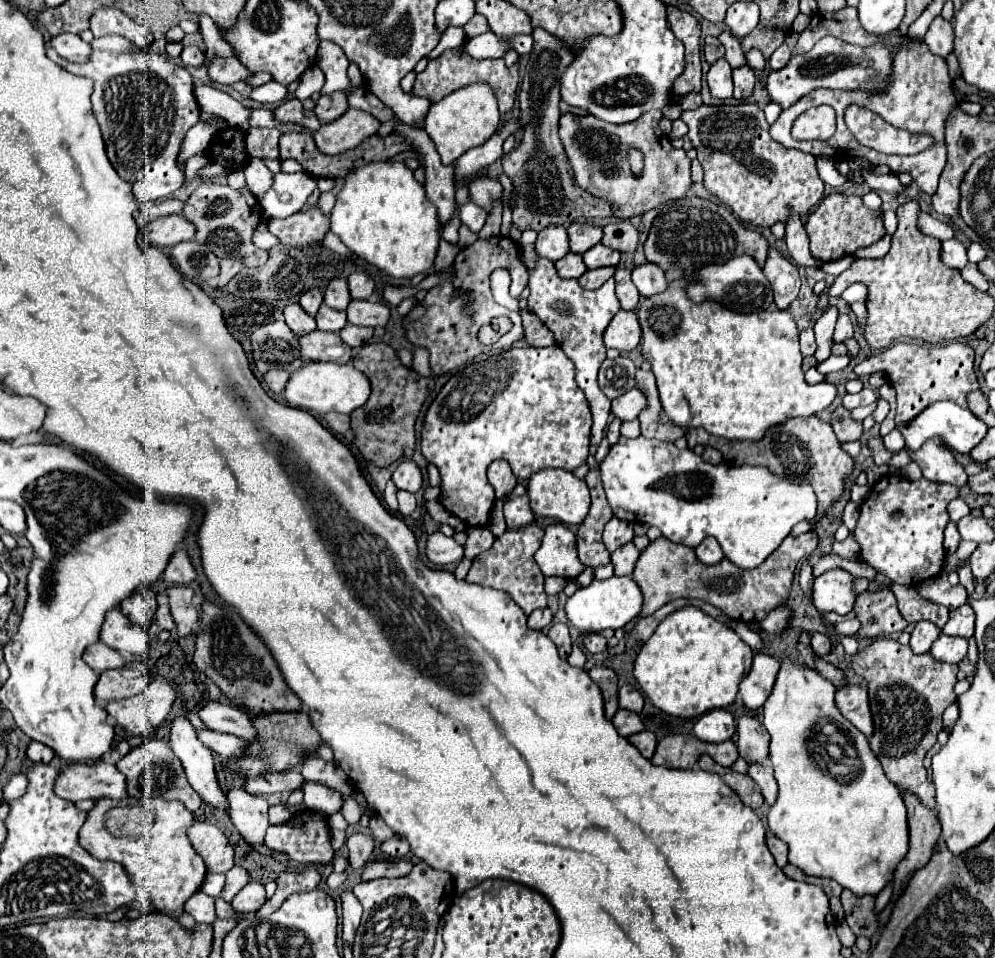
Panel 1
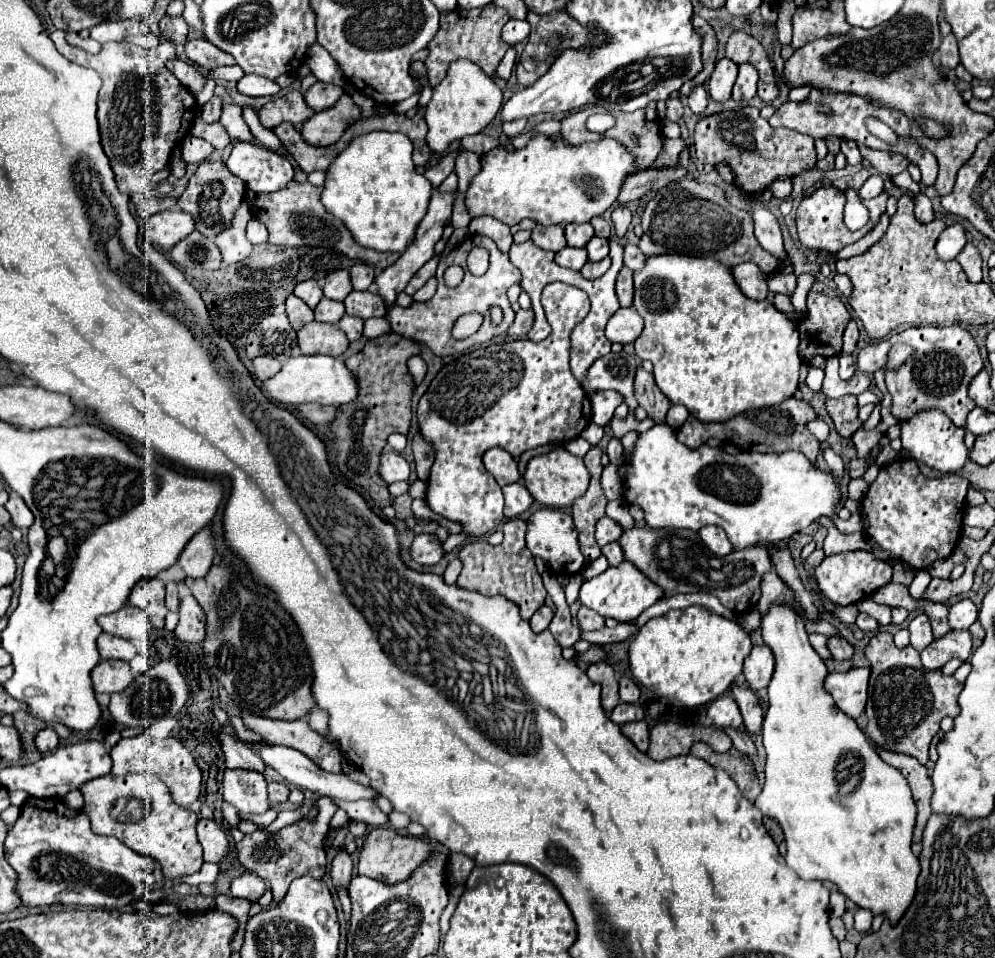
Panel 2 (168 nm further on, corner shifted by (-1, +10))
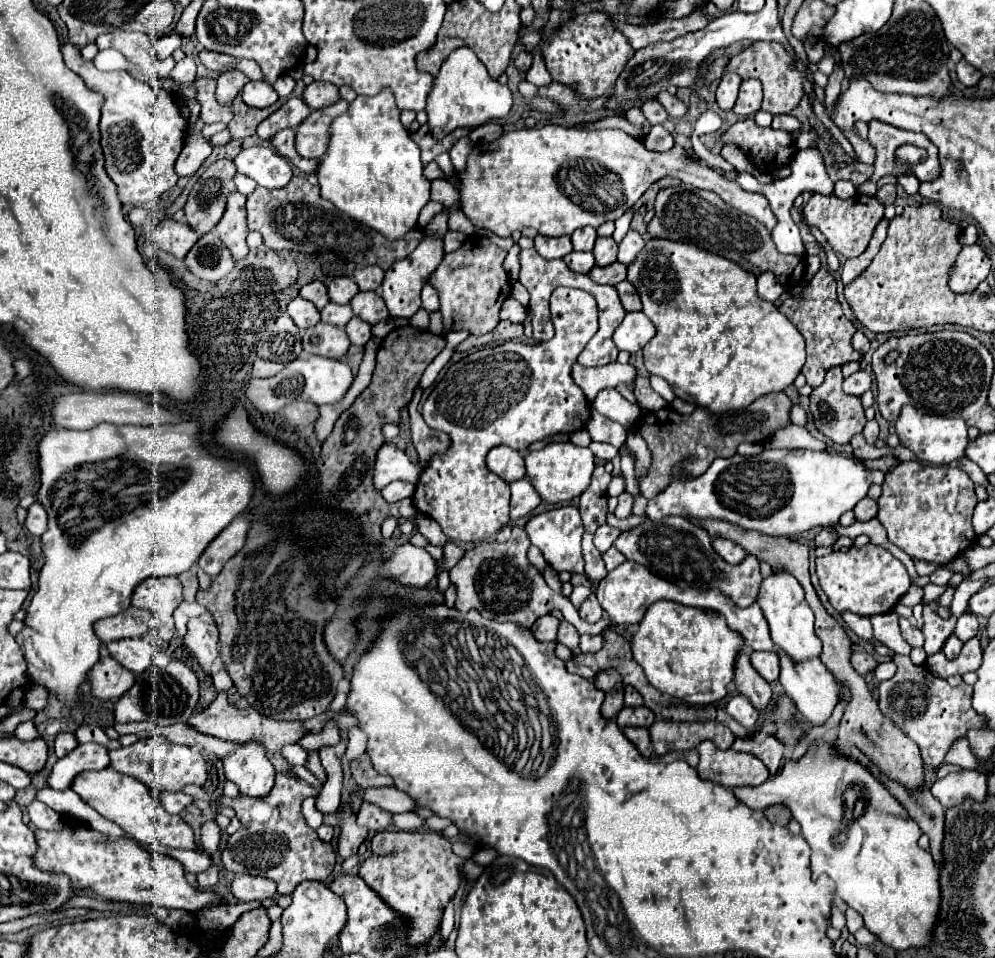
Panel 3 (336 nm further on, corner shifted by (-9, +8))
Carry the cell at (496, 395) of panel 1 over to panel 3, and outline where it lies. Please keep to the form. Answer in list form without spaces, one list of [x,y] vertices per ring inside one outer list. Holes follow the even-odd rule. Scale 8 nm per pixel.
[[[556,288],[550,300],[552,322],[556,334],[550,342],[544,344],[522,344],[522,342],[504,342],[494,348],[484,348],[468,354],[460,362],[454,362],[444,378],[434,386],[426,402],[422,404],[422,416],[426,424],[434,430],[442,430],[450,436],[450,448],[444,454],[430,458],[428,466],[420,474],[412,502],[418,512],[436,520],[442,532],[454,542],[482,542],[494,538],[494,534],[508,524],[508,504],[510,487],[498,475],[490,472],[486,466],[486,454],[498,444],[508,444],[510,448],[522,452],[532,442],[542,440],[544,436],[556,432],[574,432],[584,428],[588,420],[588,402],[584,392],[574,384],[570,368],[576,362],[578,354],[584,350],[588,340],[598,330],[598,308],[592,294],[576,288]]]

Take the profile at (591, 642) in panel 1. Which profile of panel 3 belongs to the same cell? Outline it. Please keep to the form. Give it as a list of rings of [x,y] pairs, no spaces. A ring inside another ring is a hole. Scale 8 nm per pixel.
[[[590,594],[582,602],[582,606],[580,606],[578,612],[580,612],[580,618],[586,620],[586,622],[598,622],[602,618],[602,608],[600,608],[600,604],[598,604],[598,600],[596,600],[594,594]]]

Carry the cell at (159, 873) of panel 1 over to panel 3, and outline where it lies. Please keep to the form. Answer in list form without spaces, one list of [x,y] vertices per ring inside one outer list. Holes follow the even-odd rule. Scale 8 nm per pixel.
[[[104,768],[98,772],[84,772],[76,776],[76,782],[70,786],[88,806],[92,806],[98,814],[112,820],[120,828],[124,828],[134,840],[142,844],[162,844],[162,846],[176,846],[194,850],[194,832],[192,828],[180,818],[166,814],[158,800],[154,800],[148,788],[126,774],[120,774],[112,768]]]

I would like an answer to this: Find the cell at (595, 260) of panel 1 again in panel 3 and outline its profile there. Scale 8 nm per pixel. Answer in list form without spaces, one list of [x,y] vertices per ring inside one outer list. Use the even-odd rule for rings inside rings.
[[[598,238],[592,250],[596,264],[600,266],[608,266],[612,262],[616,262],[616,254],[618,254],[618,244],[612,238]]]

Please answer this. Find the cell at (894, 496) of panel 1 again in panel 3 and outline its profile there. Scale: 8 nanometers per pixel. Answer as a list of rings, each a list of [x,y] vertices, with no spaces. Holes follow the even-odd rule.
[[[900,462],[894,470],[886,472],[886,480],[882,484],[882,496],[878,498],[878,520],[886,528],[888,540],[900,546],[912,558],[924,562],[948,564],[956,554],[964,552],[968,546],[976,542],[976,534],[972,528],[972,510],[978,504],[974,494],[972,480],[958,466],[924,466],[920,462]]]

